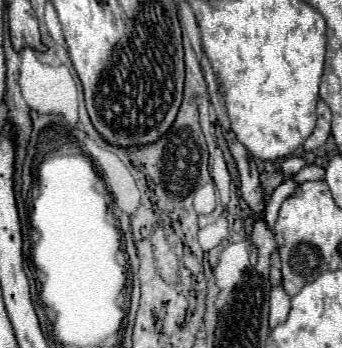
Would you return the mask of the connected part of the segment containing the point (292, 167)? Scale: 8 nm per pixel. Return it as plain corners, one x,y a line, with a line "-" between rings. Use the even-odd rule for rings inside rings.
289,156
289,158
281,164
281,172
287,174
287,176
293,176
293,174
297,174
305,164
307,164
305,158
301,158
301,156

